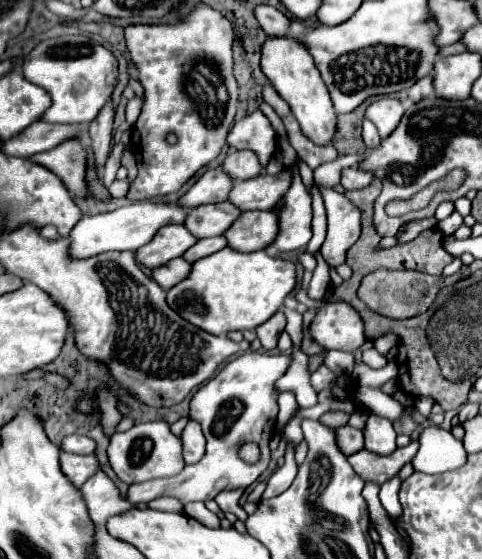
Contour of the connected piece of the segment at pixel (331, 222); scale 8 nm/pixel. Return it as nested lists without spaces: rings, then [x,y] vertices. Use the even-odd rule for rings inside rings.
[[[318,184],[318,190],[328,216],[328,234],[320,252],[330,266],[338,266],[346,260],[348,248],[360,236],[360,210],[334,188]]]

